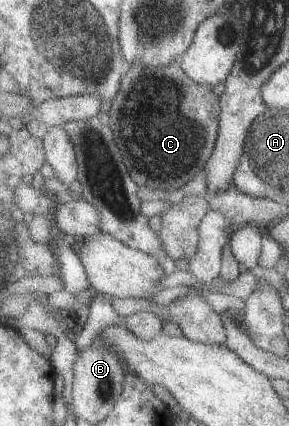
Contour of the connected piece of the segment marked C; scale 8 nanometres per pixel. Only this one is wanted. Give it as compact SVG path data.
M176 60L170 66L144 67L138 64L131 66L122 82L122 90L112 102L110 125L116 132L118 146L124 154L134 180L144 187L153 190L182 190L184 187L195 188L209 164L221 133L221 96L216 96L210 84L194 82Z

